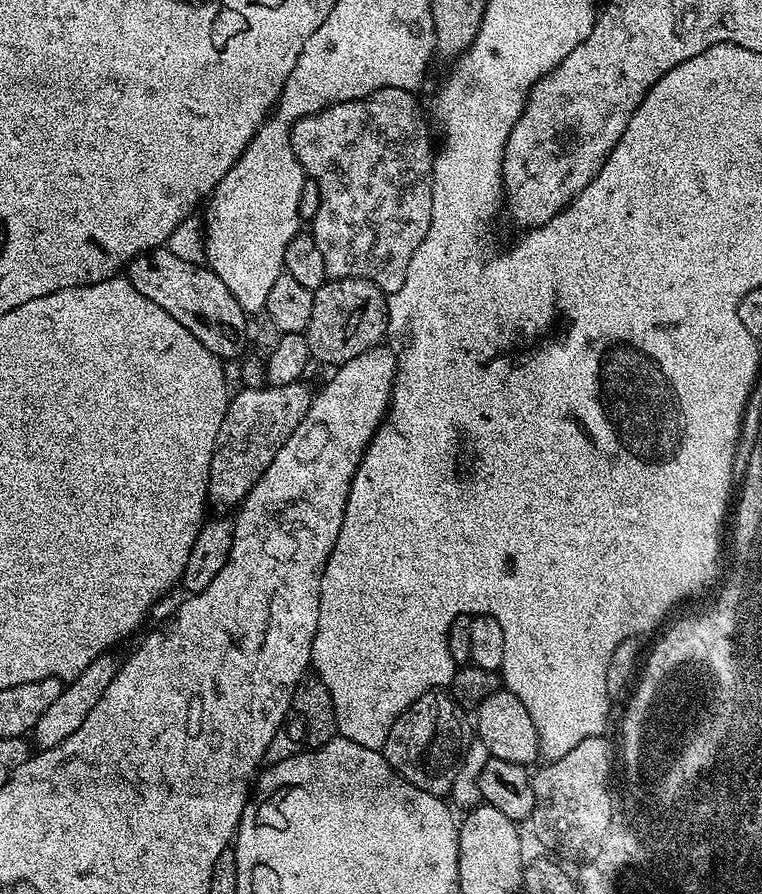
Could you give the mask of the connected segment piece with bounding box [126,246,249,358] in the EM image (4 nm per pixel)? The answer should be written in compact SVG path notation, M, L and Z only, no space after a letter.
M168 246L152 248L132 259L126 269L128 283L134 286L134 290L138 290L138 294L142 294L142 298L153 300L158 306L162 306L162 310L166 310L166 314L170 314L174 322L182 322L182 326L186 326L186 330L190 330L190 334L194 334L194 338L198 338L198 342L202 342L202 346L206 346L206 350L210 350L215 356L227 358L238 355L249 317L232 297L230 290L226 290L226 282L222 282L218 274L214 274L212 269L203 263L191 264L190 261L183 260L178 253L171 252L170 249Z

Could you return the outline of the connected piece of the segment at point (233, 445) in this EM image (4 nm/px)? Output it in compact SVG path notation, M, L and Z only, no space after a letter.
M301 382L290 386L244 388L229 399L208 475L208 503L213 509L235 509L243 504L266 466L274 462L274 454L286 446L286 438L290 438L290 434L298 430L298 422L306 418L306 410L314 399L313 389L306 385Z

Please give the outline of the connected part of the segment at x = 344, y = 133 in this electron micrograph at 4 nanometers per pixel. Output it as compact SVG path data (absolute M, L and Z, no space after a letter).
M384 88L363 100L329 104L292 126L290 139L294 154L304 167L305 177L316 182L321 192L318 212L310 221L310 235L318 242L318 251L333 280L373 280L386 294L402 290L406 266L410 266L414 250L422 246L422 238L430 230L434 144L432 148L424 112L412 96L415 95L406 88Z

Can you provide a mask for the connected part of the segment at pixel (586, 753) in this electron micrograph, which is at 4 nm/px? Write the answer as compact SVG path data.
M604 736L586 738L574 750L562 754L562 758L547 761L545 768L532 776L534 810L530 827L536 831L542 847L557 852L552 853L557 857L565 856L560 857L565 861L595 861L610 824L613 789L608 788L608 779L612 776L614 748L606 741Z

